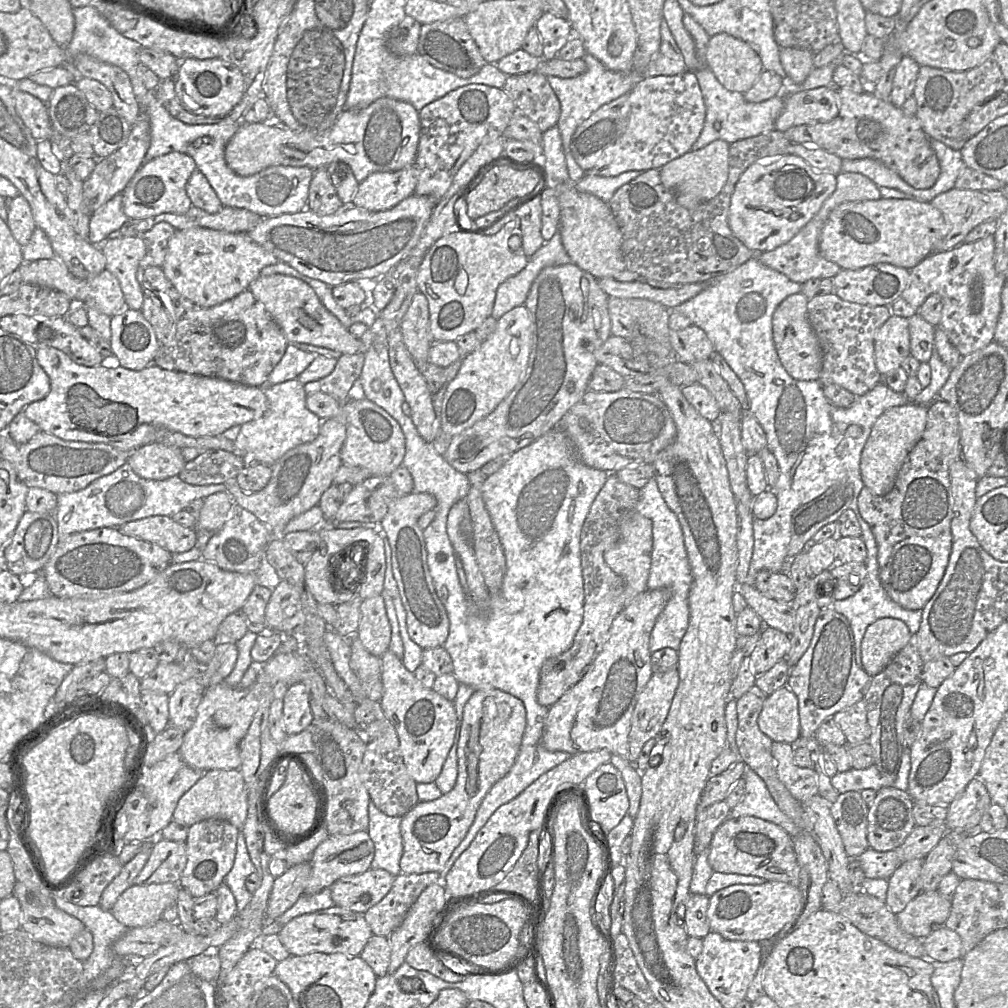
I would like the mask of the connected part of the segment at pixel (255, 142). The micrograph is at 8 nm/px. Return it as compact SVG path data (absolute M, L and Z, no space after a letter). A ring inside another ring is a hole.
M381 97L365 108L344 110L327 131L317 135L296 132L282 125L243 123L226 144L225 161L230 169L241 176L256 174L270 166L308 167L316 170L332 162L341 161L350 166L356 180L361 183L374 172L393 172L415 165L419 138L419 111L409 102Z

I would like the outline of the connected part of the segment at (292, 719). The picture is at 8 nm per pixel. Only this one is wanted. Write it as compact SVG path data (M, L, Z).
M296 683L288 688L283 705L284 730L288 736L298 734L311 726L314 716L303 683Z

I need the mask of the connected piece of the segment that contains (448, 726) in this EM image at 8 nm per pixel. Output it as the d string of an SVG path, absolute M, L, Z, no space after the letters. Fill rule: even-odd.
M390 650L382 655L381 662L383 696L380 705L396 730L407 772L416 783L433 783L440 775L453 745L457 724L454 702L432 688L425 688Z

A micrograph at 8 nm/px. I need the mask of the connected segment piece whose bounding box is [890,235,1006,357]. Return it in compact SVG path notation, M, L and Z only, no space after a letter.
M989 235L972 243L961 243L947 251L931 253L909 270L909 278L904 291L890 305L891 313L908 319L918 314L919 308L928 296L939 294L943 300L943 309L938 326L944 330L950 342L962 357L986 347L994 340L995 329L1002 310L1001 293L1006 281L1006 278L999 275L995 270L994 250L995 237L994 235Z

